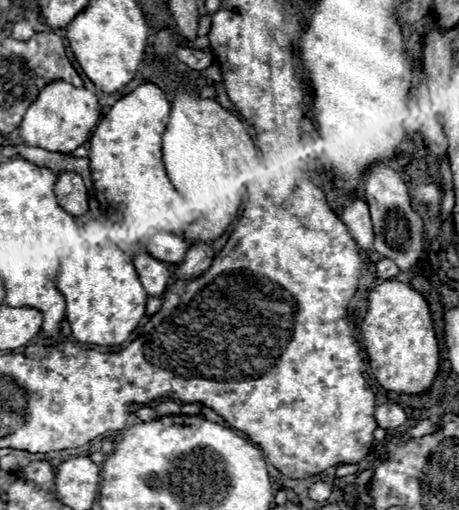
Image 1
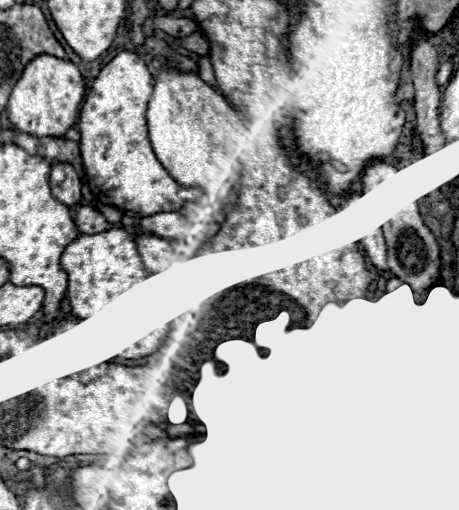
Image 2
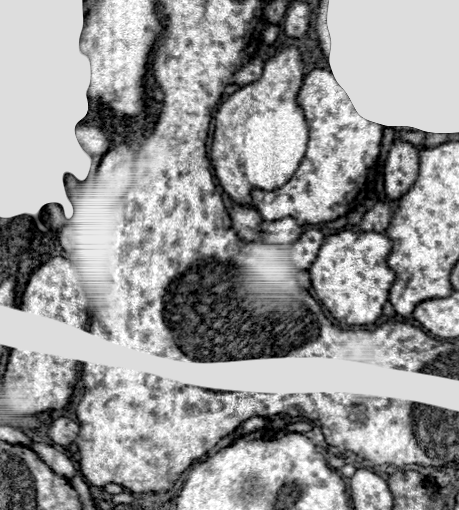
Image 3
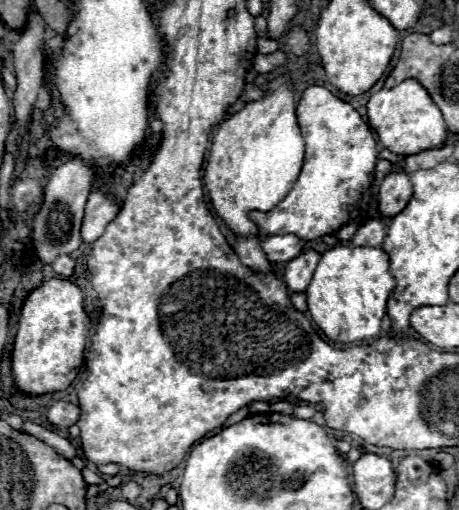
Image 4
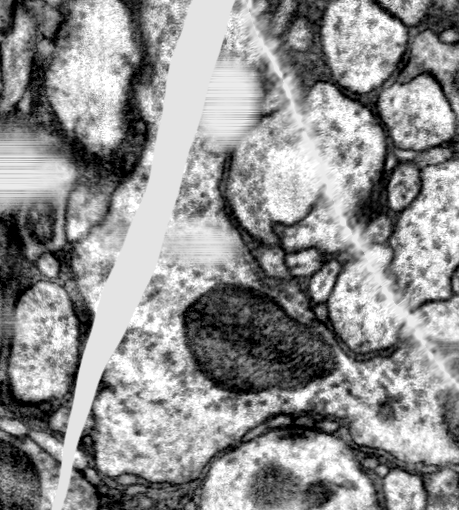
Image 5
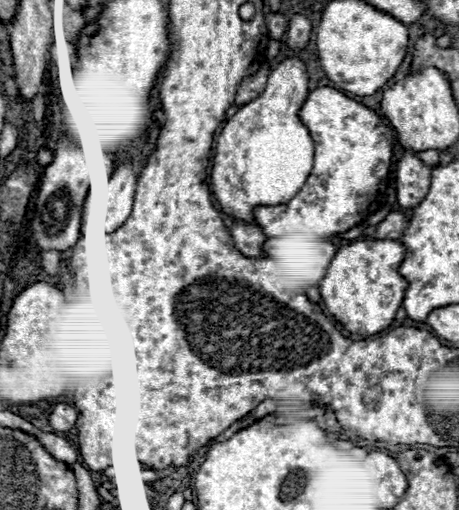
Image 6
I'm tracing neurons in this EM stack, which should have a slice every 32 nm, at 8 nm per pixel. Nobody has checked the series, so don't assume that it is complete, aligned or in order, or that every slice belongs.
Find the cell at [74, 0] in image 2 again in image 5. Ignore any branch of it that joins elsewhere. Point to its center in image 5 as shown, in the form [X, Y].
[363, 45]

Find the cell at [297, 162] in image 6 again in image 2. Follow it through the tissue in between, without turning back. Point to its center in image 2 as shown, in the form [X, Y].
[193, 132]

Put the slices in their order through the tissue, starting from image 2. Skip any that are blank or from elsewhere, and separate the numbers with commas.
2, 1, 4, 5, 3, 6

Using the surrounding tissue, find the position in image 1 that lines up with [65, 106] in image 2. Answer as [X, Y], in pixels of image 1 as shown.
[79, 128]

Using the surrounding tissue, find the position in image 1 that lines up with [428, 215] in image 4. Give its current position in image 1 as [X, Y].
[37, 213]

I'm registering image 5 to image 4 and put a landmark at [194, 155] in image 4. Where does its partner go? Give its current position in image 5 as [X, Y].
[214, 167]

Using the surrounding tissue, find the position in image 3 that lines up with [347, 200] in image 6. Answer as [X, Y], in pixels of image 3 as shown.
[336, 188]

